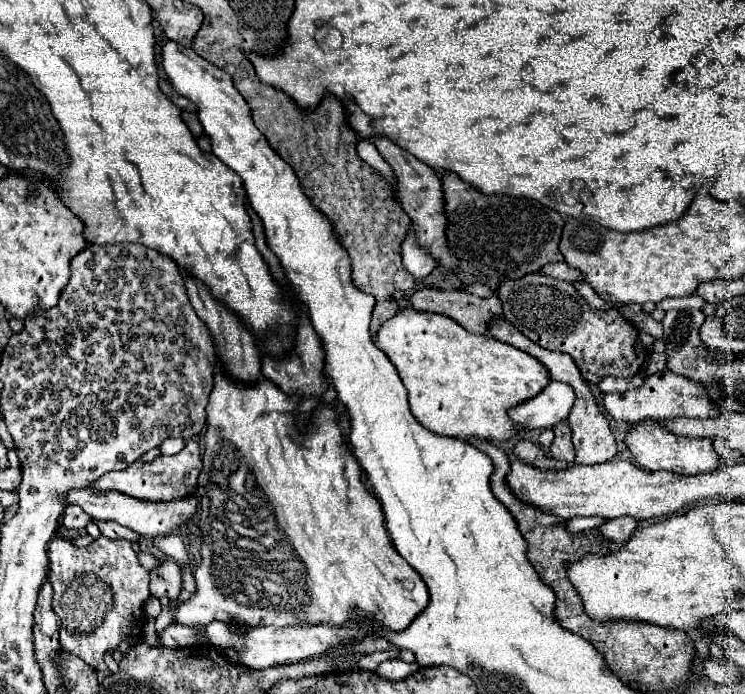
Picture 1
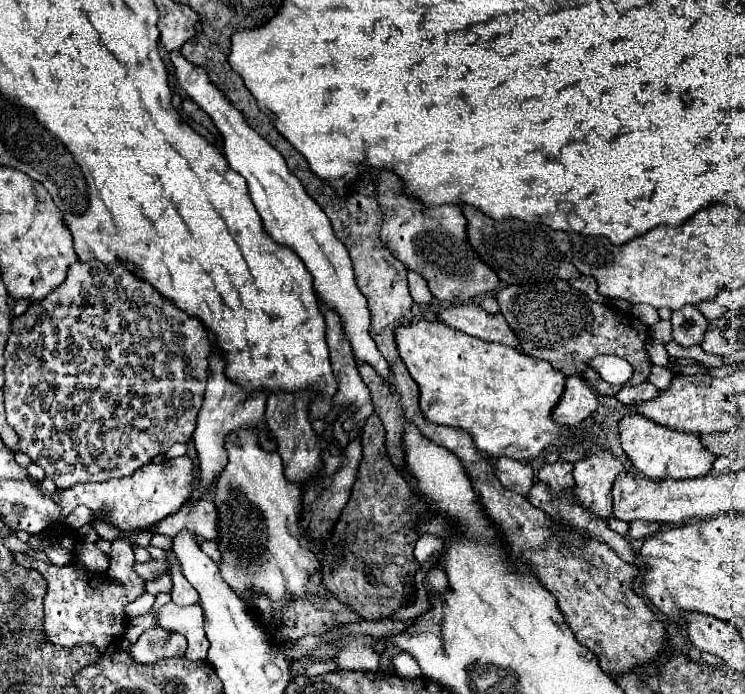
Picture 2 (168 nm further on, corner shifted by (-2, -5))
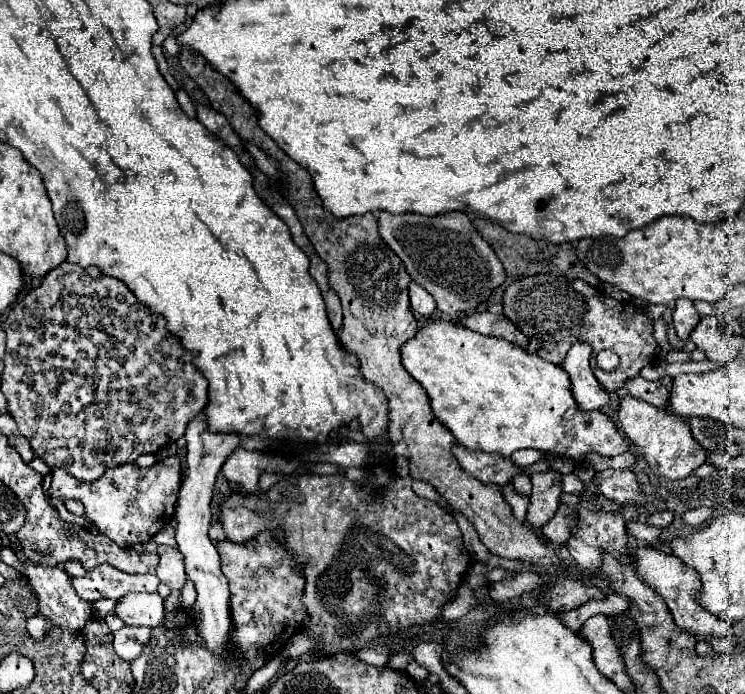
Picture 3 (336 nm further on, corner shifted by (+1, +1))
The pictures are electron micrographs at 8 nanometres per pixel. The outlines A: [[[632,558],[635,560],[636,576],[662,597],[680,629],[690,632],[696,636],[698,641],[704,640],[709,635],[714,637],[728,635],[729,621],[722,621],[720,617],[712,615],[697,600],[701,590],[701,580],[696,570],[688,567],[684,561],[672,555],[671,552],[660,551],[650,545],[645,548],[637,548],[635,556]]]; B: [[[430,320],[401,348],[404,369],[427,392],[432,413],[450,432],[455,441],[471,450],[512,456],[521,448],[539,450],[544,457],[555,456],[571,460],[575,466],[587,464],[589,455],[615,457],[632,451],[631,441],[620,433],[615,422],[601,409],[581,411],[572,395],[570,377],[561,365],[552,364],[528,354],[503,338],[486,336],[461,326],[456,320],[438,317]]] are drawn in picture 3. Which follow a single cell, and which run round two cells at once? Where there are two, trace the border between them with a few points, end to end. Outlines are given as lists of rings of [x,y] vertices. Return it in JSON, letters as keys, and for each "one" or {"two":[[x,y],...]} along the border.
{"A":"one","B":"one"}

